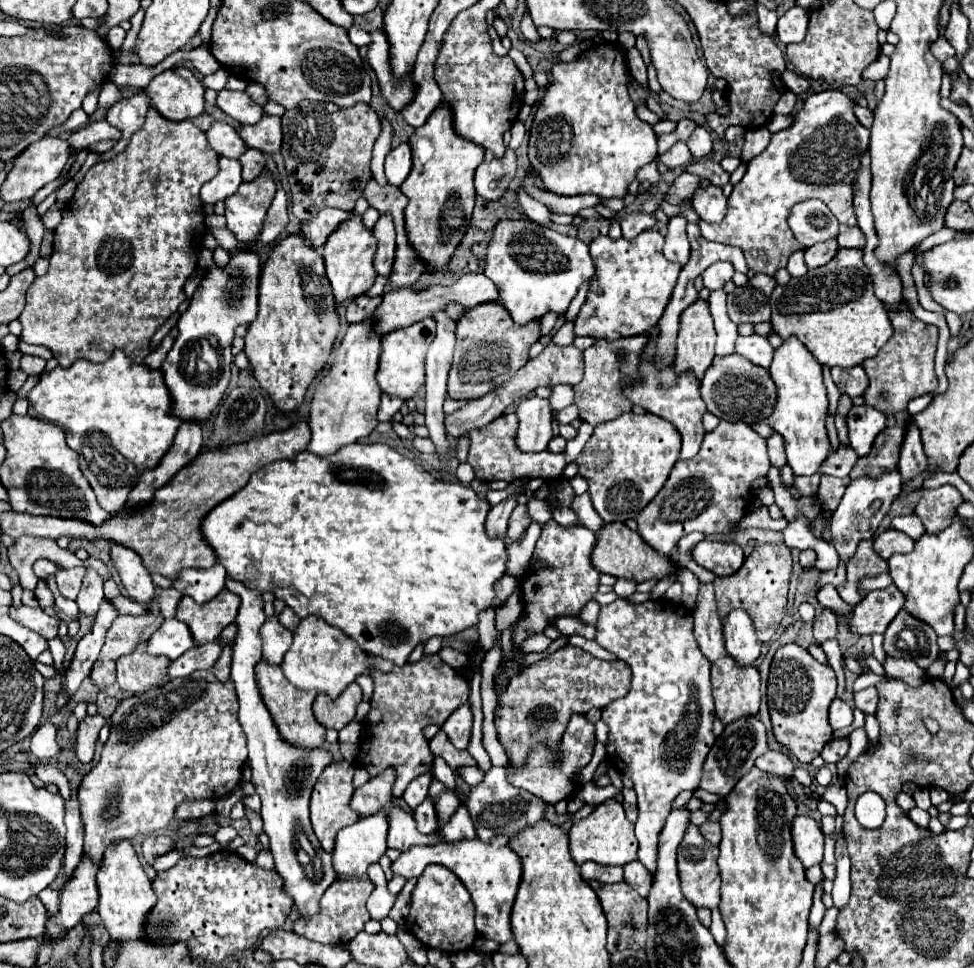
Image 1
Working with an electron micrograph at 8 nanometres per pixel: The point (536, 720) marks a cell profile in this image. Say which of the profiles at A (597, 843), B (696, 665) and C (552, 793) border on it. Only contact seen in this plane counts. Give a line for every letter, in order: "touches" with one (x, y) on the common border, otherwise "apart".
A: apart
B: touches (629, 683)
C: touches (546, 743)

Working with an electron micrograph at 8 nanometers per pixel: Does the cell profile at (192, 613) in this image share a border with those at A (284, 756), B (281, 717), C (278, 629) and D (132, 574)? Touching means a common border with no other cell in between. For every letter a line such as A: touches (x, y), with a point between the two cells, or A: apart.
A: touches (239, 603)
B: apart
C: apart
D: apart

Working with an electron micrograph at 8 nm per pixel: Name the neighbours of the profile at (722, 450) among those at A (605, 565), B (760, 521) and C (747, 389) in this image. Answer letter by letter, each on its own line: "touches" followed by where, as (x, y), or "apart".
A: touches (649, 545)
B: touches (739, 521)
C: touches (737, 422)

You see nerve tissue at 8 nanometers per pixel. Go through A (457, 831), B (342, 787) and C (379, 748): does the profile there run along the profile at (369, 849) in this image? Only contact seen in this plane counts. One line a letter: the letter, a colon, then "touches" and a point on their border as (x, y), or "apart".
A: apart
B: touches (339, 830)
C: apart

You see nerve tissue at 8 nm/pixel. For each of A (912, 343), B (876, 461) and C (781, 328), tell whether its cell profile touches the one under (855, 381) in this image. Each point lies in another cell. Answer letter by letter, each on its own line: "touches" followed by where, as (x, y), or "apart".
A: touches (867, 378)
B: apart
C: touches (846, 367)

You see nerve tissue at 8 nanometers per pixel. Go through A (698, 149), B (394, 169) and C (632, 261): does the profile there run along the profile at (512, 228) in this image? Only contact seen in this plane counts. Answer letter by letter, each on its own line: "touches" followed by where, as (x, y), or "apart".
A: apart
B: apart
C: touches (592, 262)

